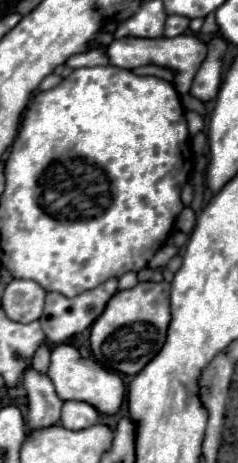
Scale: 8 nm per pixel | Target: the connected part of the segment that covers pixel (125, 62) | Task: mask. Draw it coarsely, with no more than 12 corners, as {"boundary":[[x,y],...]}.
{"boundary":[[193,34],[109,44],[113,66],[157,64],[189,92],[207,44]]}

